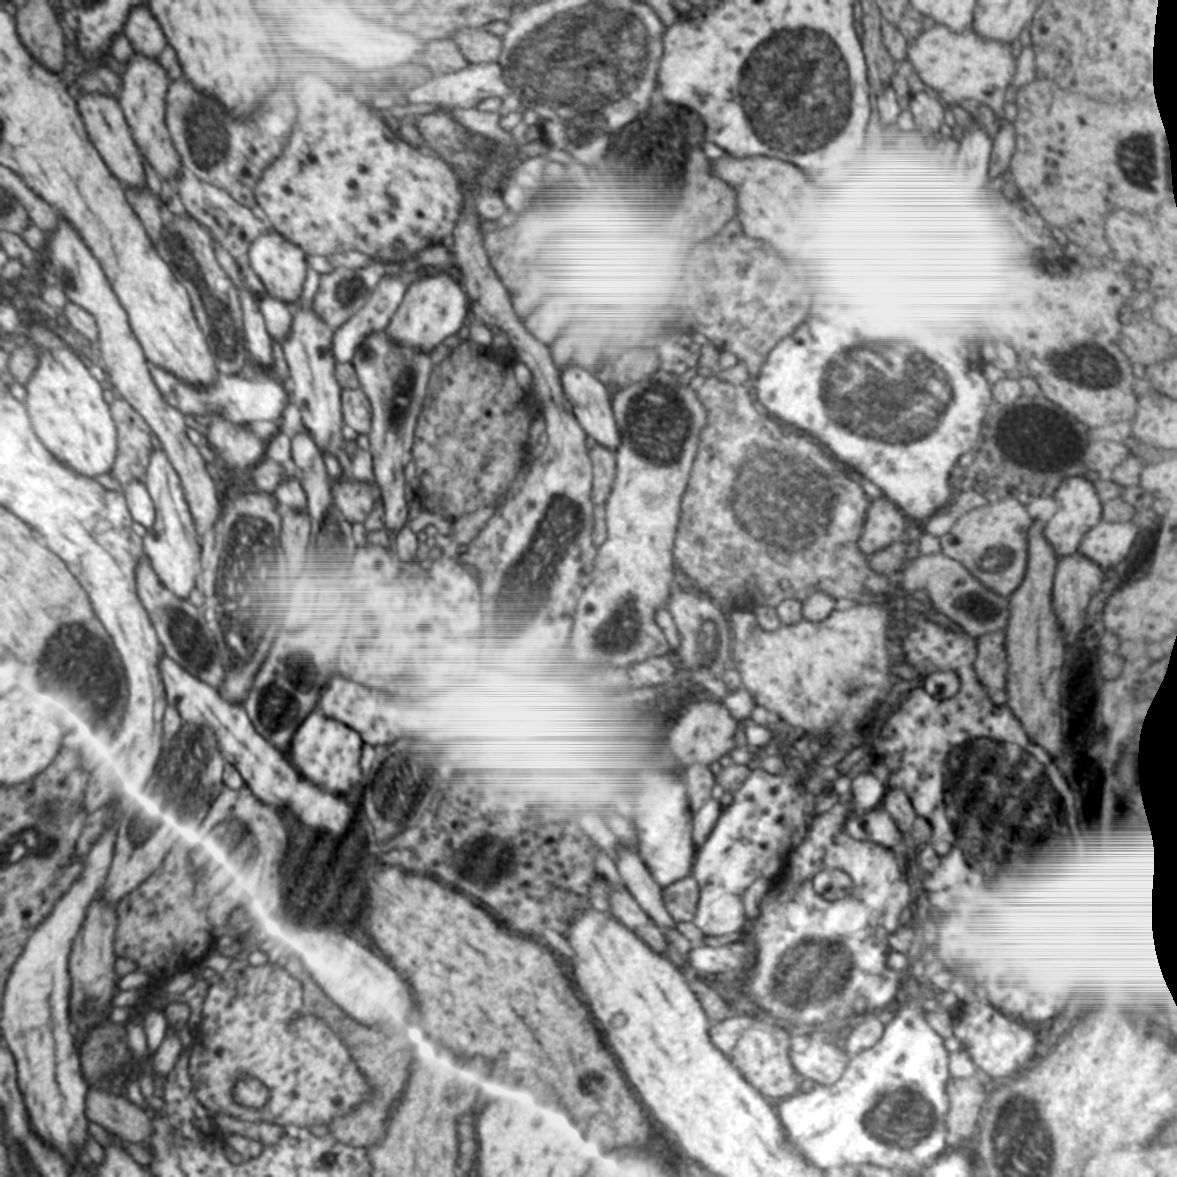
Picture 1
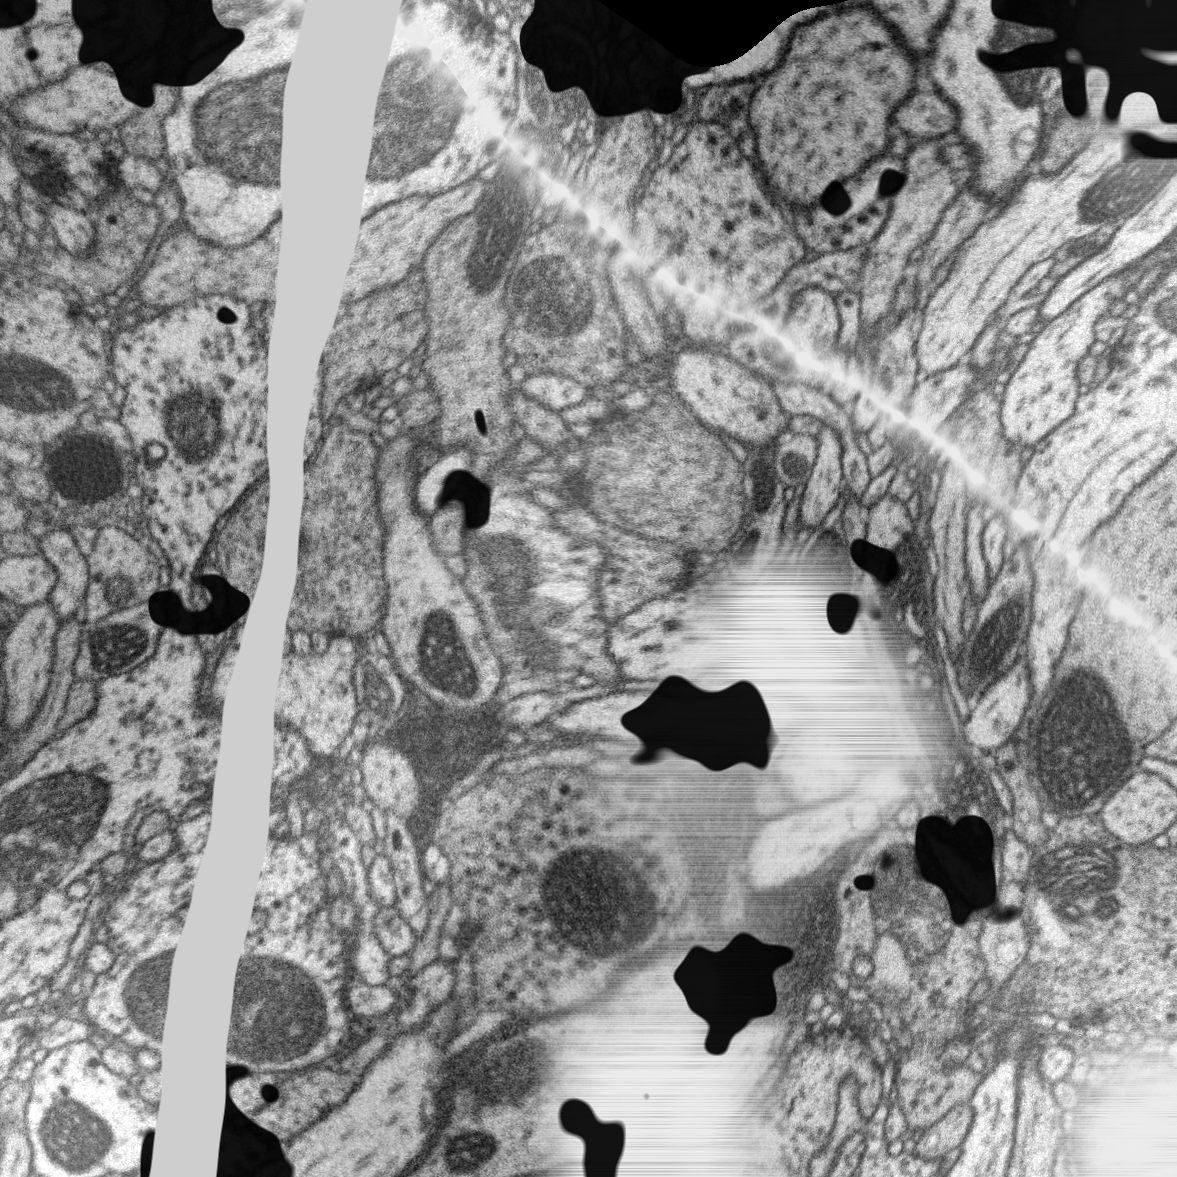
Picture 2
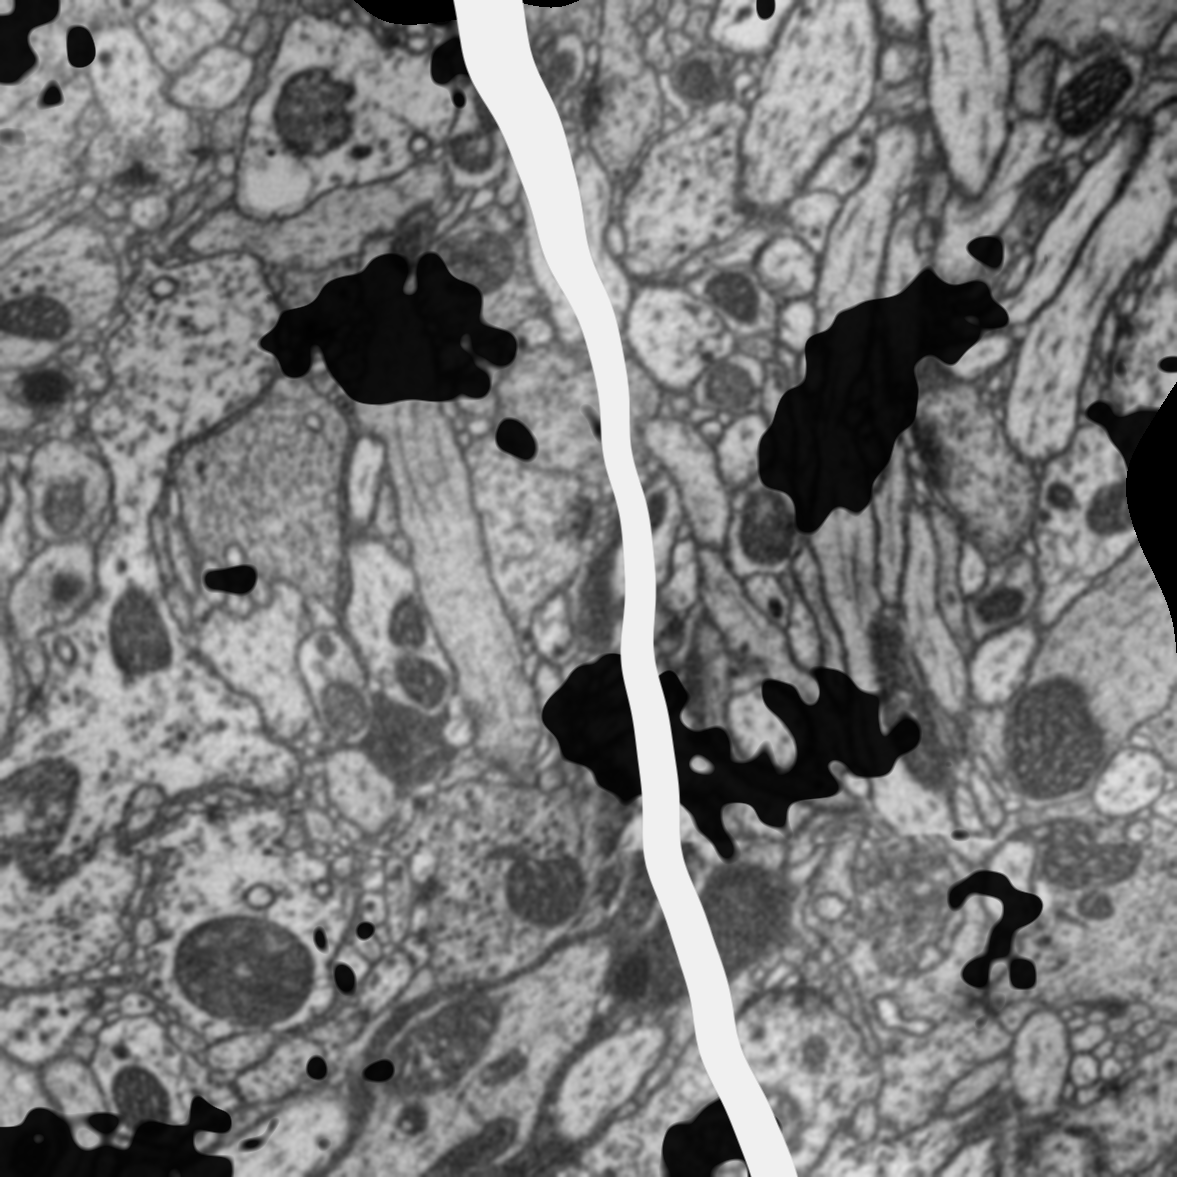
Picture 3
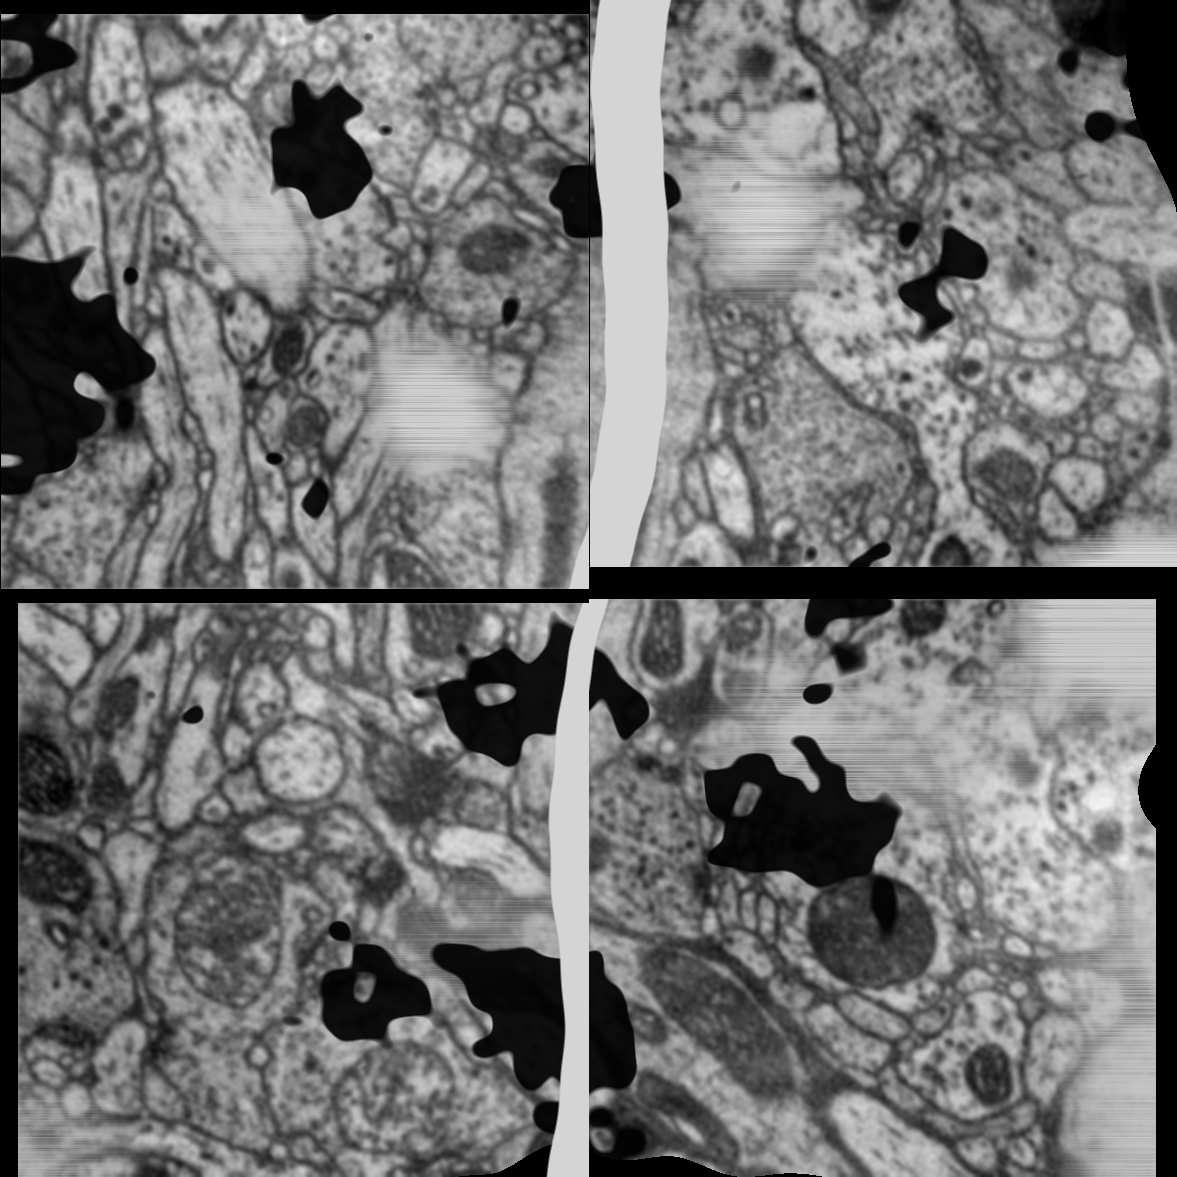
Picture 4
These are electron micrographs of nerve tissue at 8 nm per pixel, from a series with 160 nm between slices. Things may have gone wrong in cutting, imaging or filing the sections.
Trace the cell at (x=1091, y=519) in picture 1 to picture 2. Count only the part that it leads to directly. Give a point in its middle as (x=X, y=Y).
(x=61, y=548)

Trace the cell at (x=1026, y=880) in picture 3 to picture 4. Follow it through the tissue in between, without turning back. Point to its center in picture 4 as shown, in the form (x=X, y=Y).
(x=130, y=858)

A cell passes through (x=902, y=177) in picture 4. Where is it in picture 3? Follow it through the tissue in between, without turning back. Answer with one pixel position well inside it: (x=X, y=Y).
(x=152, y=212)

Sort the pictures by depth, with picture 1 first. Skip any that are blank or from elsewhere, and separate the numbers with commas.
1, 2, 3, 4

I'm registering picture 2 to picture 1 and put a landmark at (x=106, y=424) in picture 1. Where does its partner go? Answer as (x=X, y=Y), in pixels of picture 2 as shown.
(x=1003, y=421)

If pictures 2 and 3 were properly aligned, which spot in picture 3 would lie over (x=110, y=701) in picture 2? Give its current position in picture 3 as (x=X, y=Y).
(x=76, y=659)

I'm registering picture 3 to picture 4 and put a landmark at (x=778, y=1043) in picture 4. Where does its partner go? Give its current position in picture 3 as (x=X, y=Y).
(x=351, y=1093)

